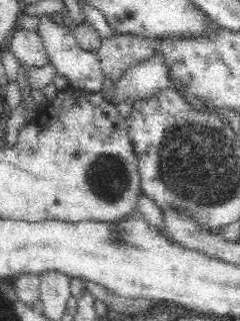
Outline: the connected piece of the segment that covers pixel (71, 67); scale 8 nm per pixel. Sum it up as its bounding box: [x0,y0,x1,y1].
[38,16,103,92]

